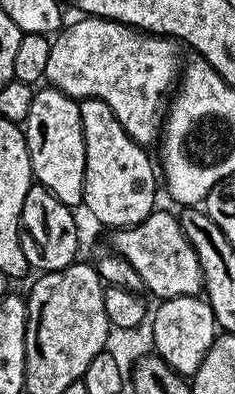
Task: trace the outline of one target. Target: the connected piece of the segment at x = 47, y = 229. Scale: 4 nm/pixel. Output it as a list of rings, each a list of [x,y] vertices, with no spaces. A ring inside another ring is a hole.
[[[34,181],[27,189],[27,197],[23,197],[23,213],[21,214],[21,244],[23,257],[27,257],[30,268],[34,272],[58,271],[71,265],[78,258],[77,246],[81,243],[81,235],[77,232],[77,219],[74,212],[59,197],[47,190],[41,183]]]

